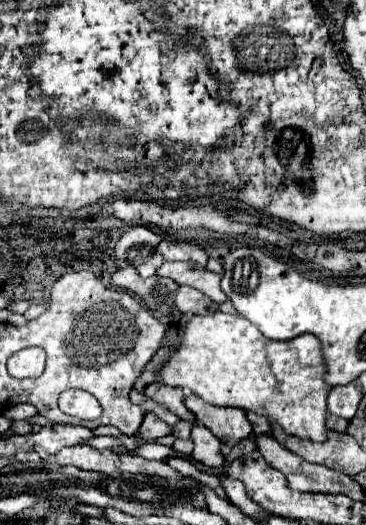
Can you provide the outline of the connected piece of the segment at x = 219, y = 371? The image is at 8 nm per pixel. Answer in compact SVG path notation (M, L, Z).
M217 312L213 316L193 316L179 340L177 350L161 366L161 382L171 388L191 390L195 396L203 398L207 404L241 408L245 412L255 412L273 418L281 428L297 438L309 438L313 442L323 442L327 438L325 416L327 416L327 392L329 386L323 380L325 364L321 362L321 342L313 334L303 334L285 342L265 338L247 318Z

